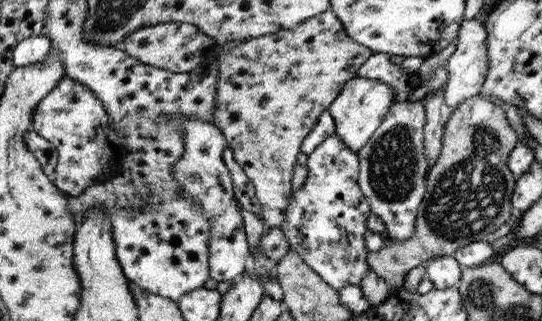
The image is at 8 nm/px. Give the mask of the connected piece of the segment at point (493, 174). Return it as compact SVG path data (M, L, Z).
M483 95L464 99L450 115L445 124L442 148L434 166L427 173L427 195L420 204L416 217L416 231L408 239L389 241L379 251L368 251L367 260L374 272L391 290L404 285L407 274L413 269L425 266L436 256L452 256L464 245L473 242L487 242L487 235L497 231L512 218L512 193L515 175L508 168L509 153L519 143L517 134L501 113L501 106Z

